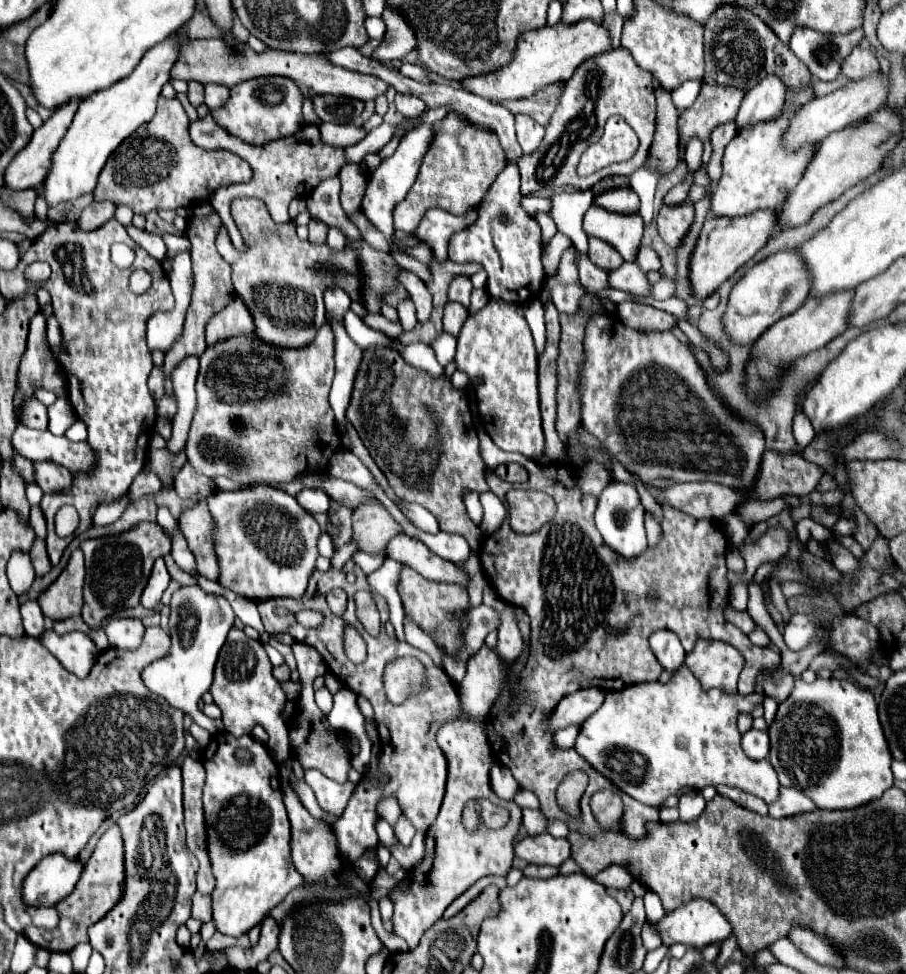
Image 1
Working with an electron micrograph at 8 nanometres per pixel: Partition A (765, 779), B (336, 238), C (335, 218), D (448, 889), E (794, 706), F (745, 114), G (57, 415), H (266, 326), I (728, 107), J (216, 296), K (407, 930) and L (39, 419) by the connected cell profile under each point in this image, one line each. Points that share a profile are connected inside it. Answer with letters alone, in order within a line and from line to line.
A
B
C
D K
E
F
G
H
I
J
L

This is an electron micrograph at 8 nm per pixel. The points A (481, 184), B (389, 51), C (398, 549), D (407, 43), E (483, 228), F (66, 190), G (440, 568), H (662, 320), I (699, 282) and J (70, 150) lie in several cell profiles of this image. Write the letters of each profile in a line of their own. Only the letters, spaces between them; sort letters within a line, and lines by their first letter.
A
B D
C G
E
F J
H
I

